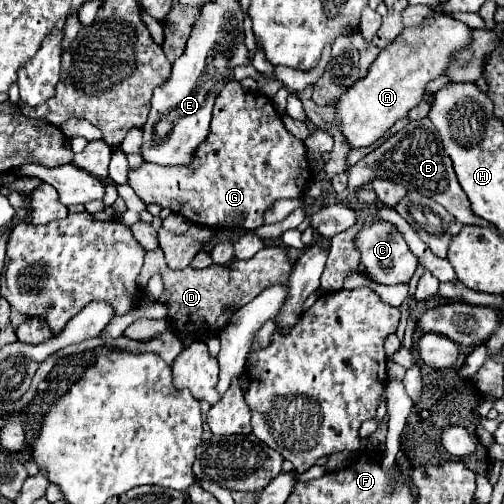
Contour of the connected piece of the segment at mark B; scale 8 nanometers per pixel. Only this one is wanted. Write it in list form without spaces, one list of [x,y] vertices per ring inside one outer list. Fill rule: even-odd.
[[[428,118],[408,122],[408,126],[404,126],[394,136],[390,136],[384,144],[380,144],[370,154],[366,154],[358,164],[350,166],[348,176],[350,176],[348,190],[336,194],[337,203],[343,202],[350,194],[350,190],[360,188],[364,184],[370,184],[374,178],[390,178],[390,180],[394,178],[394,182],[402,184],[406,190],[416,190],[416,192],[420,192],[428,198],[434,198],[438,204],[442,204],[462,224],[486,226],[486,228],[490,228],[492,232],[498,234],[498,228],[492,222],[488,222],[484,218],[478,218],[472,212],[470,200],[466,198],[466,192],[458,184],[452,162],[450,162],[448,154],[442,150],[442,142],[438,138],[438,132],[434,130],[434,124]]]

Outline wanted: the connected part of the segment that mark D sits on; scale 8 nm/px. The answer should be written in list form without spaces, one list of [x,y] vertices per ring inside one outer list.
[[[159,248],[155,251],[145,251],[144,268],[138,276],[138,284],[144,286],[154,274],[162,276],[164,282],[164,294],[162,302],[168,302],[168,316],[172,320],[174,332],[180,336],[198,336],[196,332],[210,332],[220,330],[226,326],[226,318],[220,314],[228,304],[234,304],[236,308],[250,302],[250,298],[256,298],[266,286],[288,282],[290,276],[290,260],[282,248],[262,248],[254,258],[250,260],[232,260],[230,264],[212,264],[204,270],[186,268],[182,272],[172,272],[165,264],[164,253]]]

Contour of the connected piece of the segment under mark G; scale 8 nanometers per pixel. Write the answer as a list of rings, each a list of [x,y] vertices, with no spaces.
[[[232,80],[228,82],[222,92],[218,94],[216,98],[216,104],[214,104],[214,116],[212,116],[212,126],[210,126],[210,134],[206,136],[206,140],[196,148],[194,152],[194,158],[190,164],[184,164],[184,166],[156,166],[152,162],[144,162],[138,170],[130,170],[130,178],[128,178],[128,184],[134,188],[134,192],[146,202],[146,204],[158,204],[162,208],[170,208],[172,212],[184,216],[186,220],[194,222],[194,224],[204,224],[204,226],[232,226],[236,224],[238,228],[246,228],[246,230],[252,230],[252,228],[258,228],[264,224],[264,212],[272,208],[272,204],[276,200],[282,200],[282,198],[300,198],[304,196],[304,190],[308,188],[308,184],[312,182],[312,170],[310,170],[310,164],[308,164],[308,158],[306,158],[306,146],[302,140],[298,140],[294,134],[290,134],[284,124],[282,124],[282,118],[280,114],[276,112],[272,100],[264,94],[256,94],[256,92],[246,92],[242,90],[240,82]]]

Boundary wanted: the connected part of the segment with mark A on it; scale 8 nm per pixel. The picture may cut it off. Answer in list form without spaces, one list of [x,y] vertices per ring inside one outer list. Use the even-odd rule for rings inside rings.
[[[434,14],[430,16],[430,22],[426,22],[426,26],[422,26],[422,30],[410,30],[410,34],[400,34],[390,46],[386,46],[378,58],[374,60],[374,64],[370,66],[368,74],[364,78],[360,78],[352,88],[348,88],[348,92],[338,100],[336,112],[338,112],[338,124],[342,126],[342,132],[346,136],[346,140],[350,142],[352,148],[360,148],[360,146],[370,146],[374,144],[396,120],[404,118],[416,104],[422,102],[422,96],[426,92],[426,84],[436,80],[440,74],[444,74],[444,70],[454,62],[456,54],[462,52],[466,46],[470,46],[474,38],[474,30],[464,24],[462,20],[456,20],[448,14]]]

